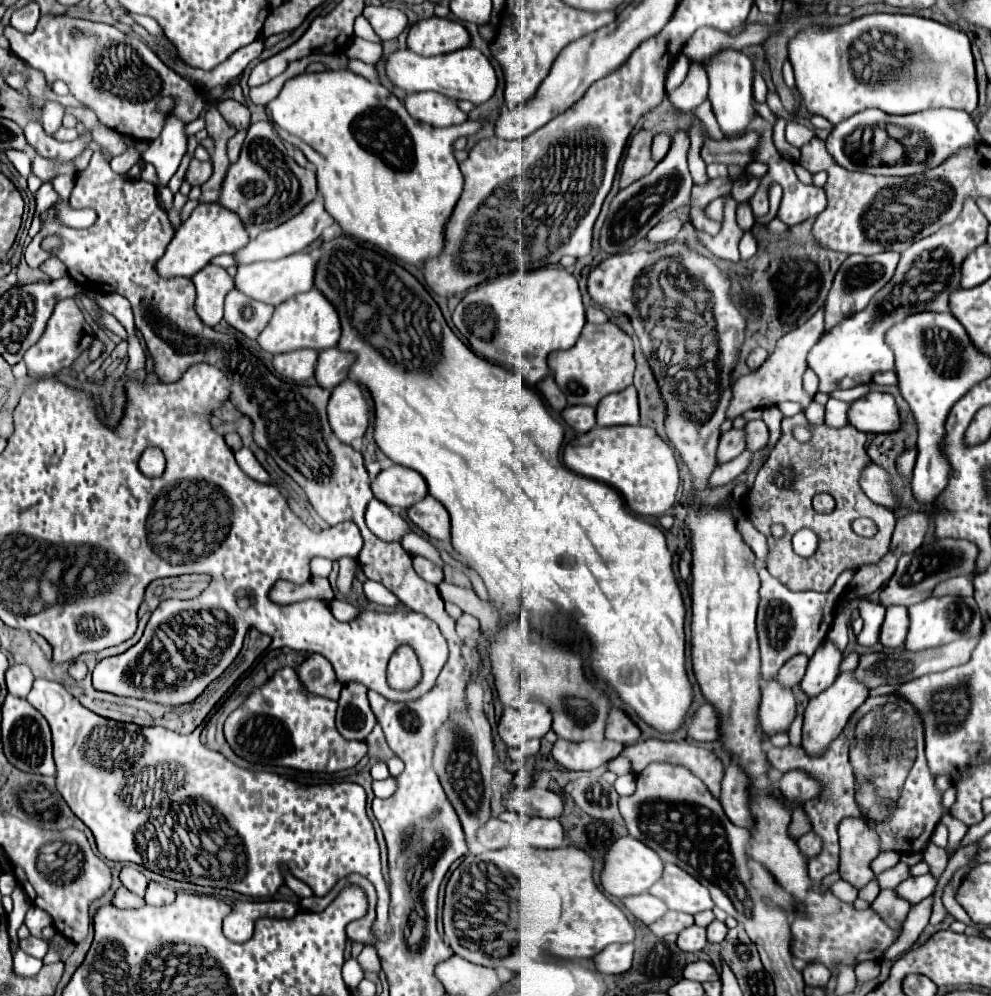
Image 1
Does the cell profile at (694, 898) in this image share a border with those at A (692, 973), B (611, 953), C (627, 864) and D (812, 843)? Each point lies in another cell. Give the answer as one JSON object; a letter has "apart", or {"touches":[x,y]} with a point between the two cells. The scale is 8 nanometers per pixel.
{"A":"apart","B":"apart","C":{"touches":[658,879]},"D":"apart"}

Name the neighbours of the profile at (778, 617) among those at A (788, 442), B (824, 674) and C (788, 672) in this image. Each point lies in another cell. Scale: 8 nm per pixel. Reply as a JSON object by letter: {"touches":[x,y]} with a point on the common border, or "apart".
{"A":{"touches":[808,589]},"B":{"touches":[818,647]},"C":{"touches":[791,658]}}

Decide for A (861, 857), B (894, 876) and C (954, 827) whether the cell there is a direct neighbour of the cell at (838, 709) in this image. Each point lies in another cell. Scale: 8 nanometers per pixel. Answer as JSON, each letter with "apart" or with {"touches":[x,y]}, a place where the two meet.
{"A":"apart","B":"apart","C":"apart"}

